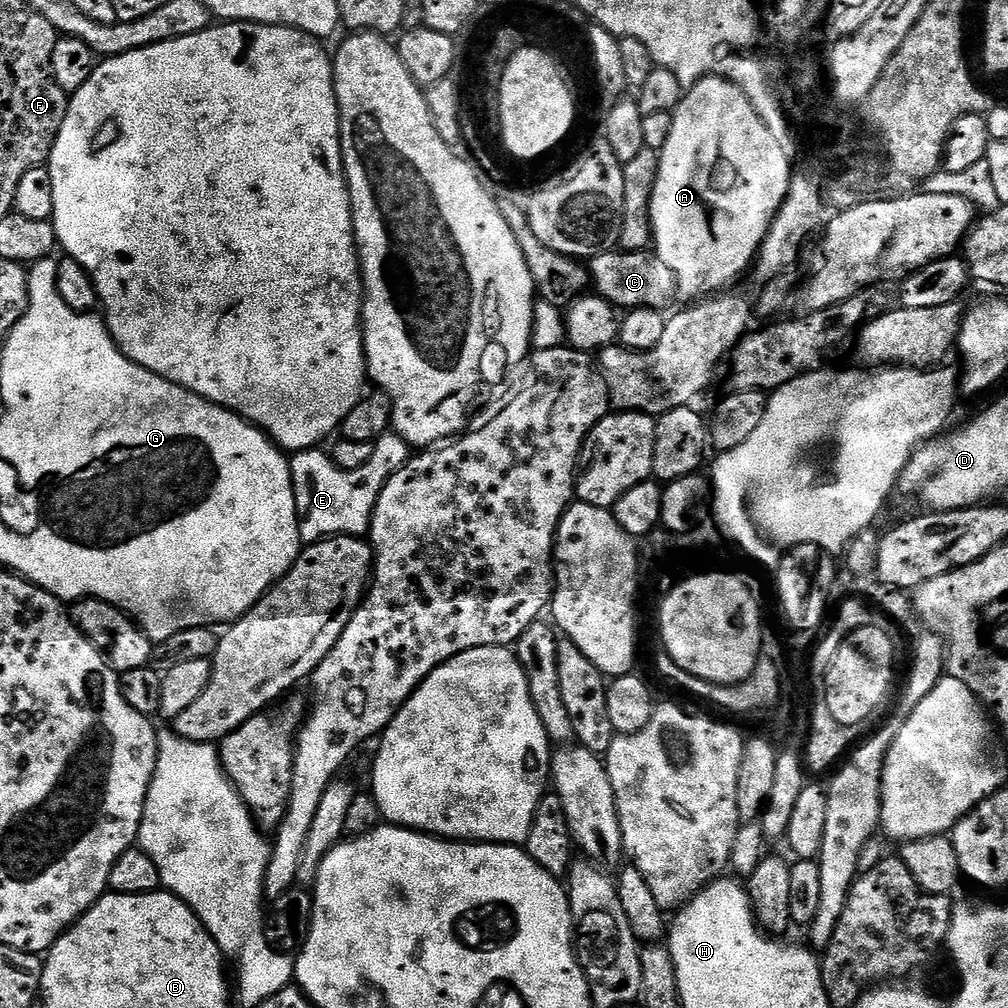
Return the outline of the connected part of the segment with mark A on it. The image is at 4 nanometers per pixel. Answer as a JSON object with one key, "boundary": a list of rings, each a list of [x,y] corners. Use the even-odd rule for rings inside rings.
{"boundary":[[[707,75],[702,80],[696,81],[684,93],[684,99],[672,113],[672,125],[670,126],[670,138],[666,138],[666,146],[659,149],[660,169],[658,178],[654,186],[652,195],[652,205],[650,214],[652,215],[652,238],[654,241],[654,251],[658,258],[666,264],[672,271],[675,291],[684,302],[696,302],[701,298],[711,297],[713,294],[720,294],[725,291],[744,271],[753,267],[757,259],[762,242],[766,234],[772,229],[772,223],[775,222],[776,216],[780,213],[780,208],[784,205],[784,200],[788,197],[788,188],[792,185],[794,169],[790,161],[790,154],[778,146],[774,134],[766,130],[766,122],[754,110],[754,106],[748,100],[747,94],[732,83],[731,80],[724,79],[723,76]]]}

